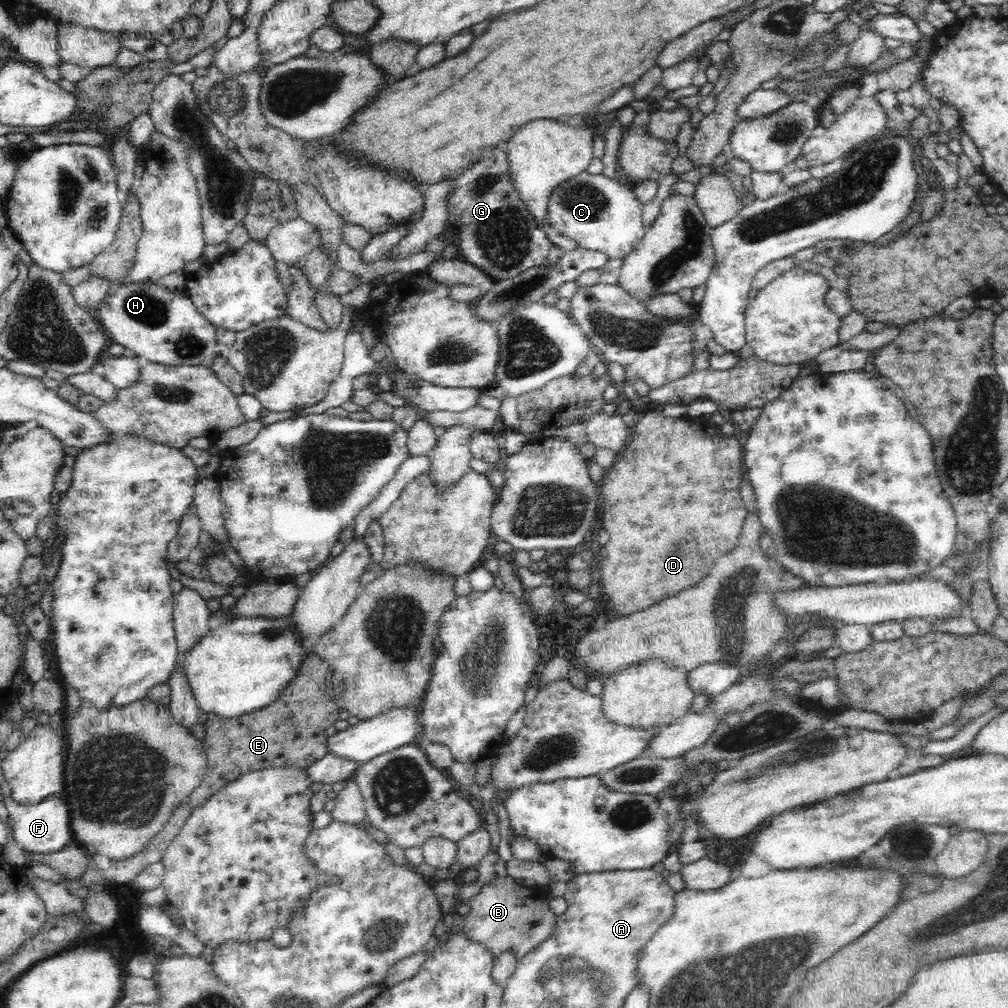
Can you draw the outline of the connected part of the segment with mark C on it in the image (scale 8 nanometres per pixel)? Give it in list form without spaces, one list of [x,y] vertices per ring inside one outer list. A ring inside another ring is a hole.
[[[586,170],[562,182],[548,198],[548,219],[554,229],[586,250],[603,252],[609,258],[620,260],[636,248],[647,230],[642,220],[642,209],[632,186]]]

